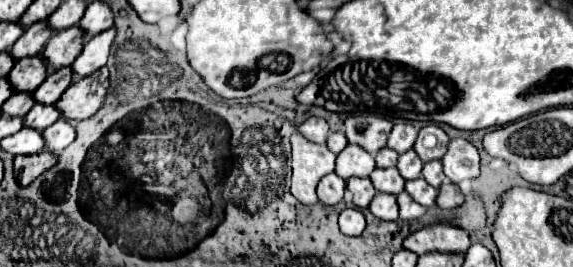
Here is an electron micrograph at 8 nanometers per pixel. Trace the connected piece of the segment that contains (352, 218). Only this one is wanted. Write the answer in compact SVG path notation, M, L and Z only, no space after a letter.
M343 209L339 215L339 227L345 235L361 235L365 229L365 217L359 209Z

